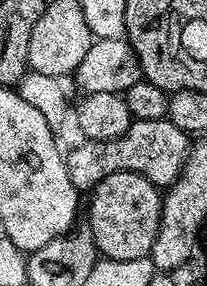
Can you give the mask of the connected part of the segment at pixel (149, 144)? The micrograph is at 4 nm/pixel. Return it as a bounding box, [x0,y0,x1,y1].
[64,121,191,191]

